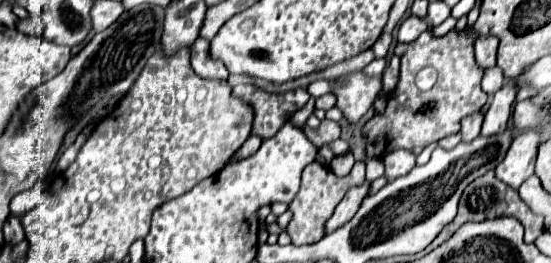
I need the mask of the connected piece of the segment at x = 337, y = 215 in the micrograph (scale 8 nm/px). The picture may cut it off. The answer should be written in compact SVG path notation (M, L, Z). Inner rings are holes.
M366 181L366 183L360 185L360 187L352 187L352 189L344 195L344 199L338 203L334 215L326 221L326 233L336 231L338 227L342 227L344 223L348 223L348 221L352 219L352 215L354 215L354 213L358 211L358 207L360 207L362 199L368 195L368 185L370 185L370 183Z

